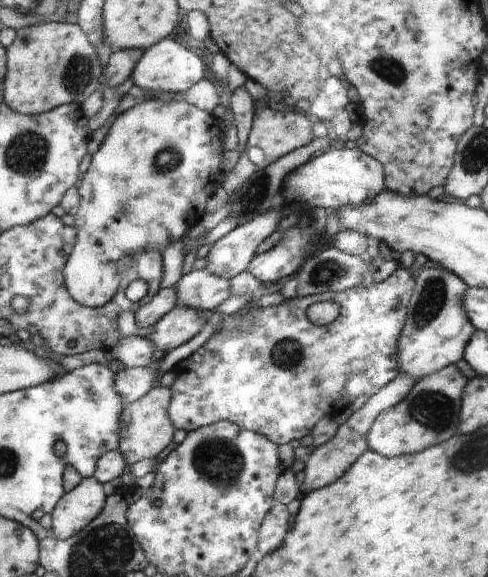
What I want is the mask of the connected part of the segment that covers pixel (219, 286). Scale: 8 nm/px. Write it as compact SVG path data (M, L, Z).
M206 267L193 269L174 286L177 305L201 311L214 311L230 297L230 280L211 274Z

